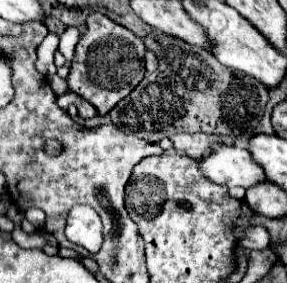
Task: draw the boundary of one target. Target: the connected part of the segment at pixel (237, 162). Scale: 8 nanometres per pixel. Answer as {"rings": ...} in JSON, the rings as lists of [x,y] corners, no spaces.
{"rings":[[[217,145],[213,153],[199,163],[207,179],[225,187],[239,185],[249,189],[261,181],[267,181],[265,169],[251,157],[251,153],[235,145]]]}

